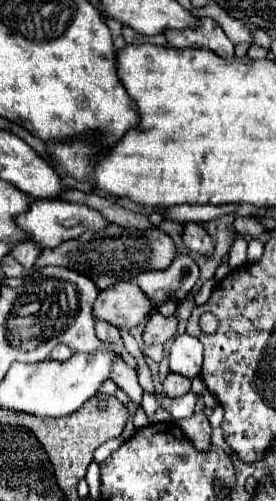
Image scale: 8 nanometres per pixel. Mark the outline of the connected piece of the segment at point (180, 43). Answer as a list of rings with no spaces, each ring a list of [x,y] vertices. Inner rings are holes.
[[[203,18],[197,30],[167,30],[165,38],[173,48],[205,48],[221,58],[233,56],[233,42],[211,18]]]

